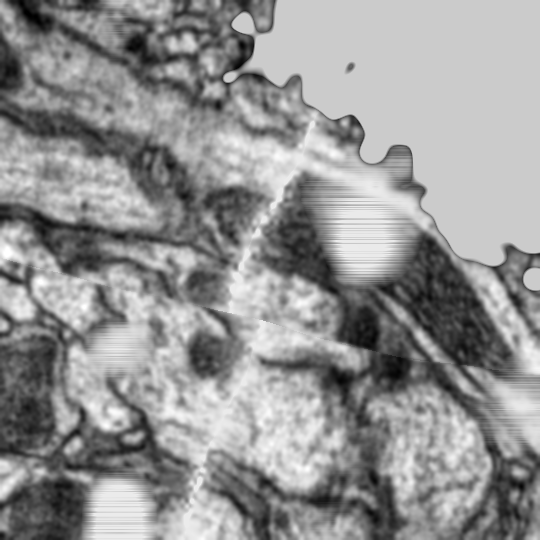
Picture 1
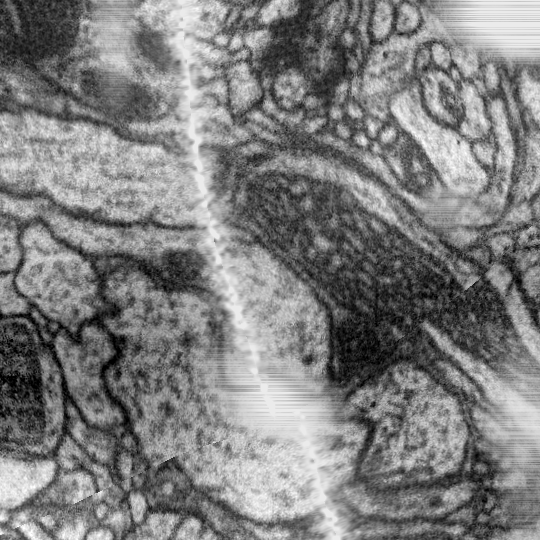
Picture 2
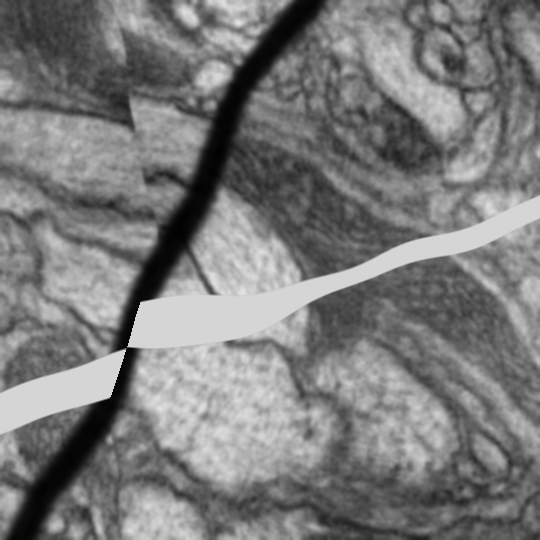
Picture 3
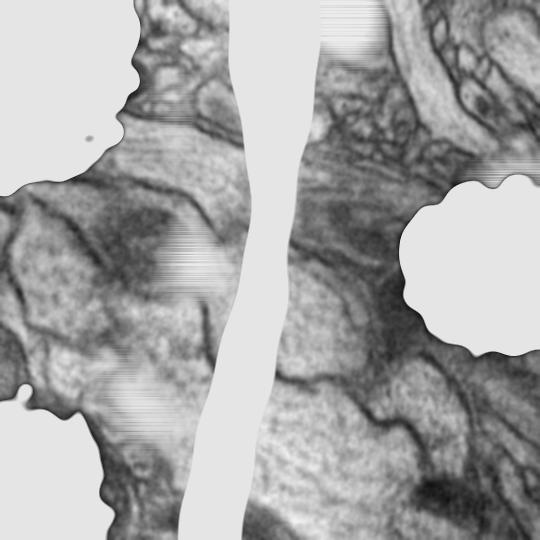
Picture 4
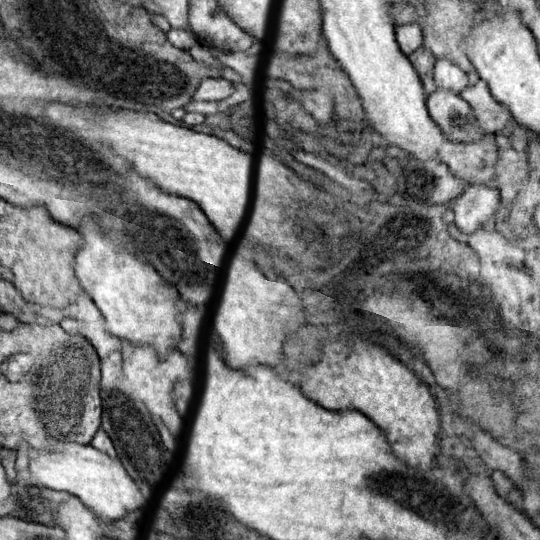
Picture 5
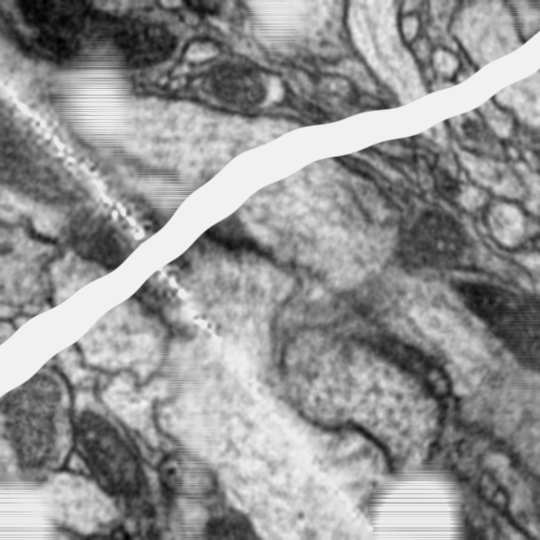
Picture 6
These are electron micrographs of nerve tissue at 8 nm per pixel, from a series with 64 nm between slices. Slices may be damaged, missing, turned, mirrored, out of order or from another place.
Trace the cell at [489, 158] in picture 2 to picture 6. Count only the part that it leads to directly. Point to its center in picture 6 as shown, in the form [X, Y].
[499, 178]

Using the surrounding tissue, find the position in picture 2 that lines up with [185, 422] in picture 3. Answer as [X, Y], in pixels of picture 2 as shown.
[211, 457]

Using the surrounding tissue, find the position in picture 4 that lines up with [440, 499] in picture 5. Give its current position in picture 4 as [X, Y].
[473, 501]

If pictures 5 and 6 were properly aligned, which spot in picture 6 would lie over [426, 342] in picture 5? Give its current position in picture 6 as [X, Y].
[449, 352]

